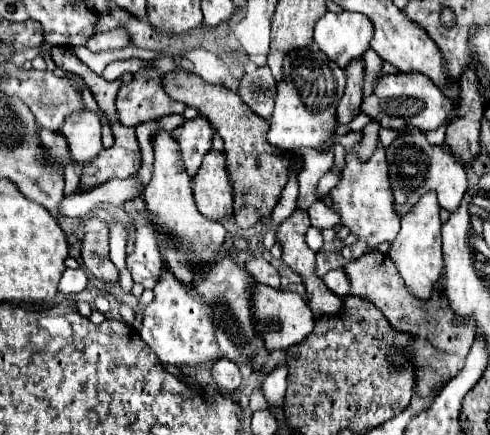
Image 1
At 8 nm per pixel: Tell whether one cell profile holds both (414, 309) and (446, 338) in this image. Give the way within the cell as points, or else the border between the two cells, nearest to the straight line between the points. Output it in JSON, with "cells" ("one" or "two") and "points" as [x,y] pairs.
{"cells":"one","points":[[429,327]]}

